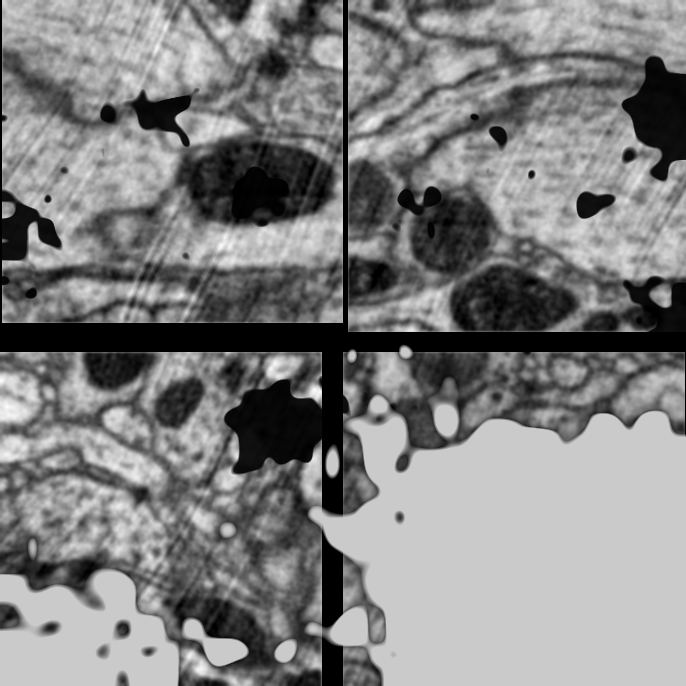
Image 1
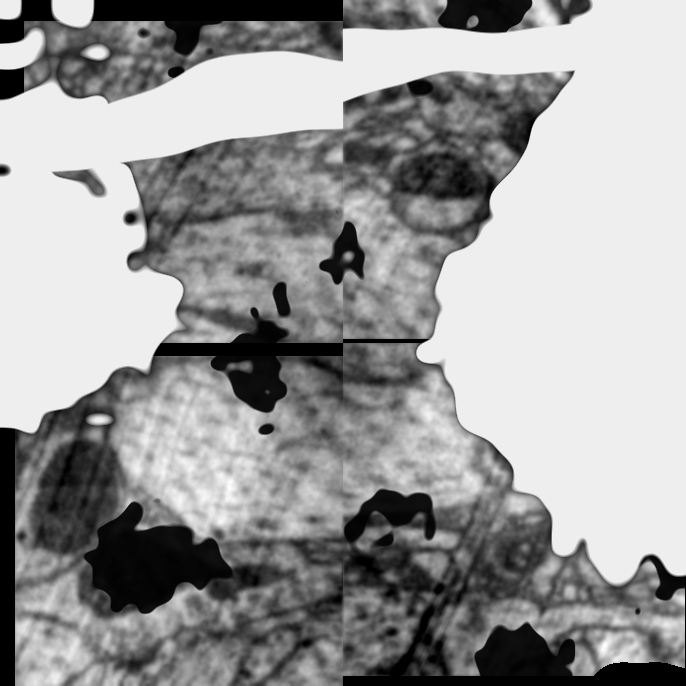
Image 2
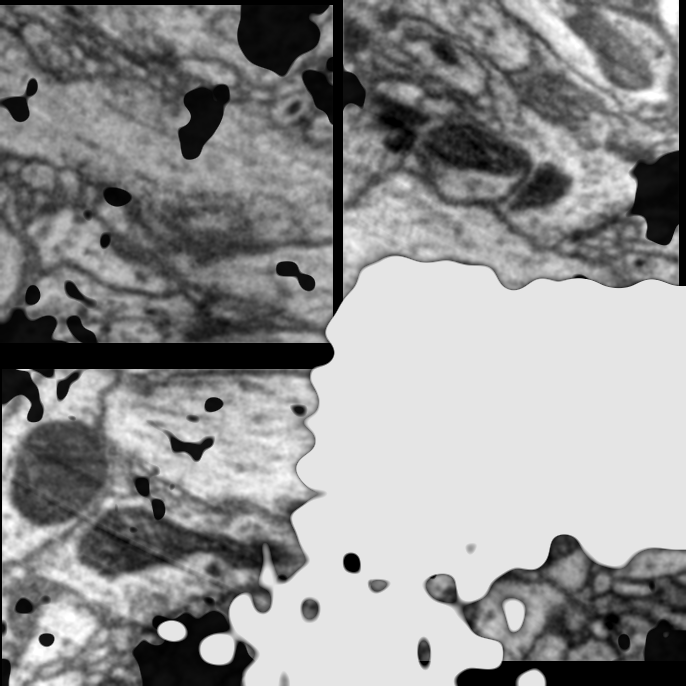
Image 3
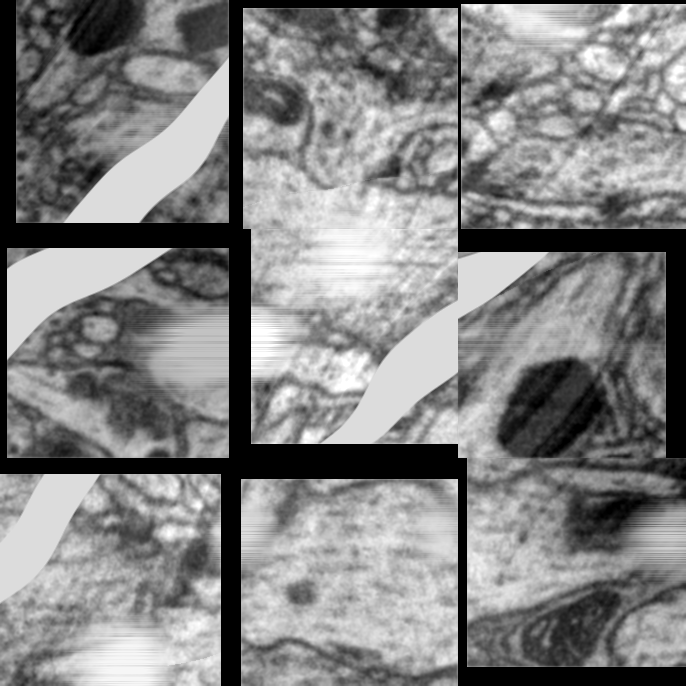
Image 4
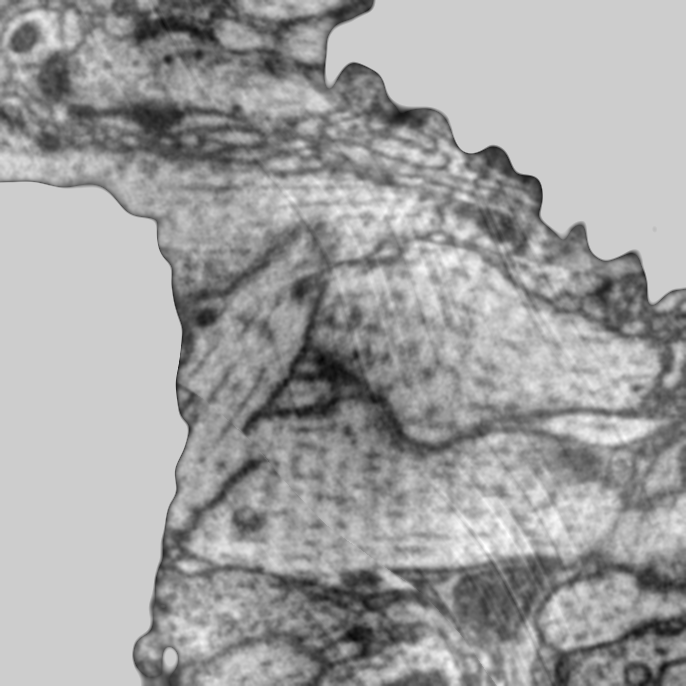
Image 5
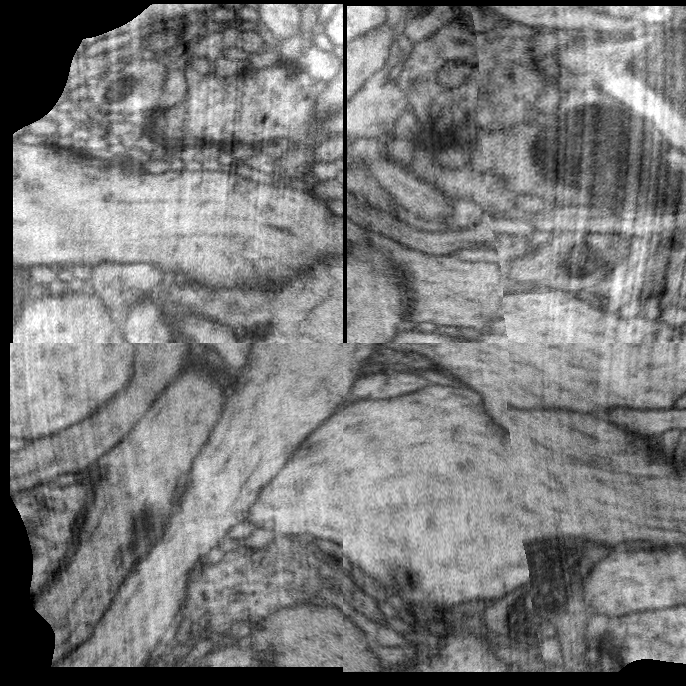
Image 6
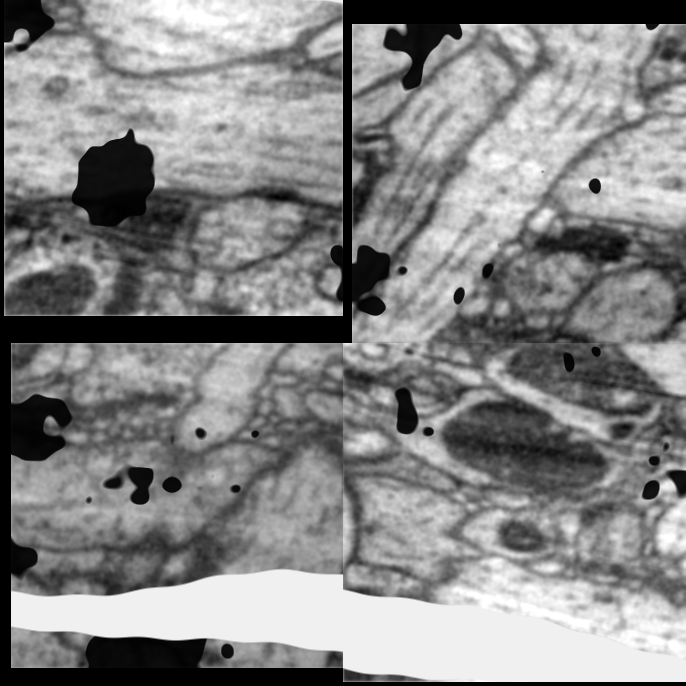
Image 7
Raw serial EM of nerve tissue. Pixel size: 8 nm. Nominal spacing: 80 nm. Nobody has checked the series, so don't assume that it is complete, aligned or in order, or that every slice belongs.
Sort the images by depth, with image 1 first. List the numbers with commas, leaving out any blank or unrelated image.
1, 2, 3, 4, 5, 6, 7

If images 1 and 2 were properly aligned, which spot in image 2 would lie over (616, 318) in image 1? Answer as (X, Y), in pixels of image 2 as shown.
(238, 581)

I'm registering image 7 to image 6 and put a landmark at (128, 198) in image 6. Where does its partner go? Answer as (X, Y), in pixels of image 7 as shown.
(49, 478)

